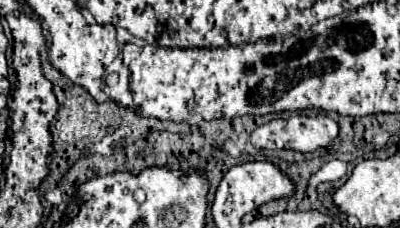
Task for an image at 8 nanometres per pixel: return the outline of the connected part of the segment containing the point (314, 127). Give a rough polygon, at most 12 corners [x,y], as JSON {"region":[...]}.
{"region":[[291,115],[257,127],[257,149],[309,153],[327,147],[337,123]]}

